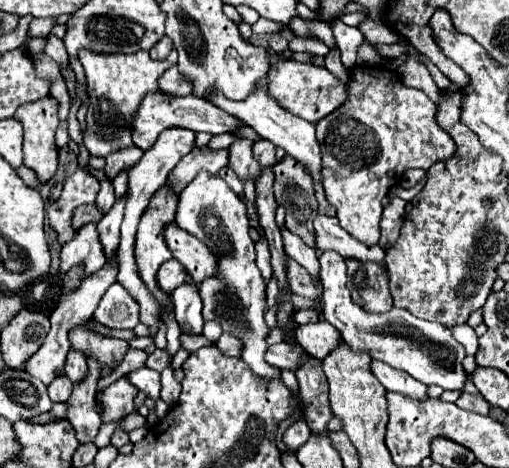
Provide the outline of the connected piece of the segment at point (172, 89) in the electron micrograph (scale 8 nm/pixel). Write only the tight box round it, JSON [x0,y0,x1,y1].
[159,65,193,97]

